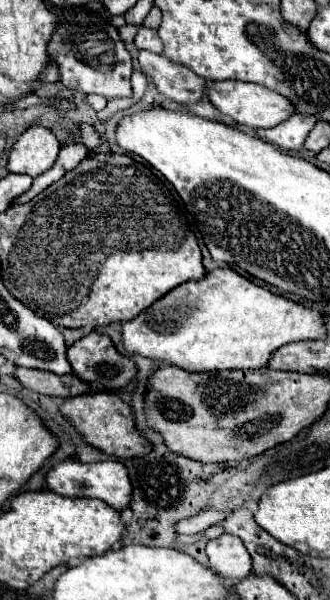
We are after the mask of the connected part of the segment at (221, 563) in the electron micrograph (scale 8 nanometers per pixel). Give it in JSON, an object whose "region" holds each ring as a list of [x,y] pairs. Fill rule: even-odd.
{"region":[[[223,533],[221,537],[207,541],[207,555],[211,569],[223,579],[235,581],[251,573],[251,555],[247,553],[243,541],[235,535]]]}

